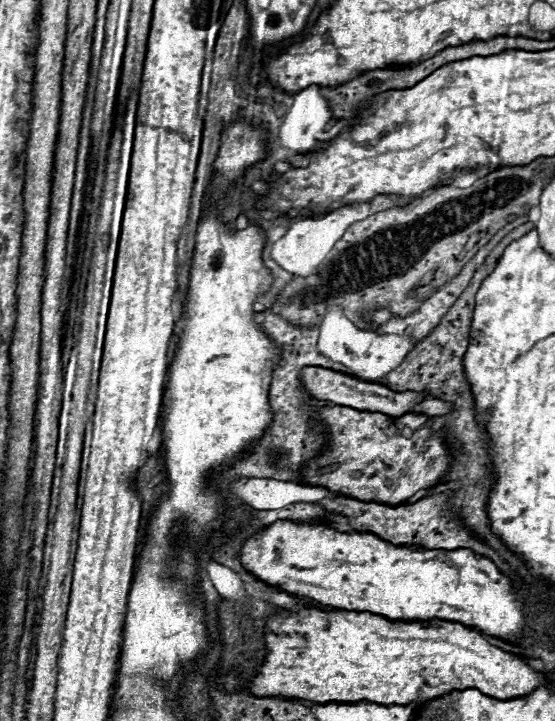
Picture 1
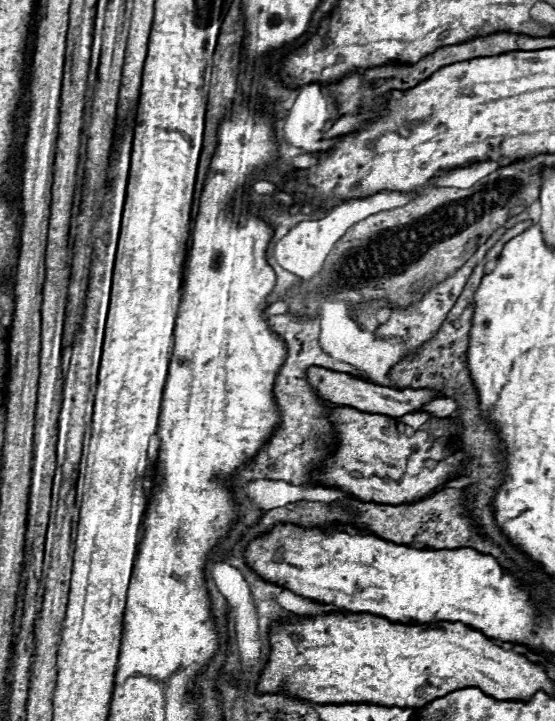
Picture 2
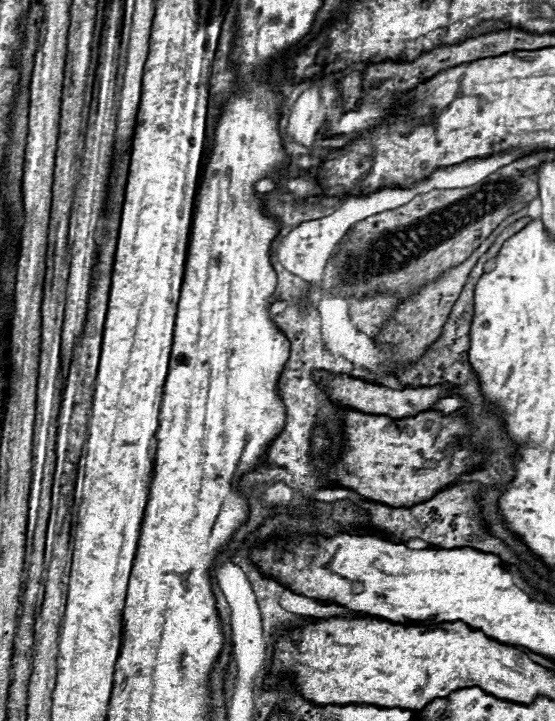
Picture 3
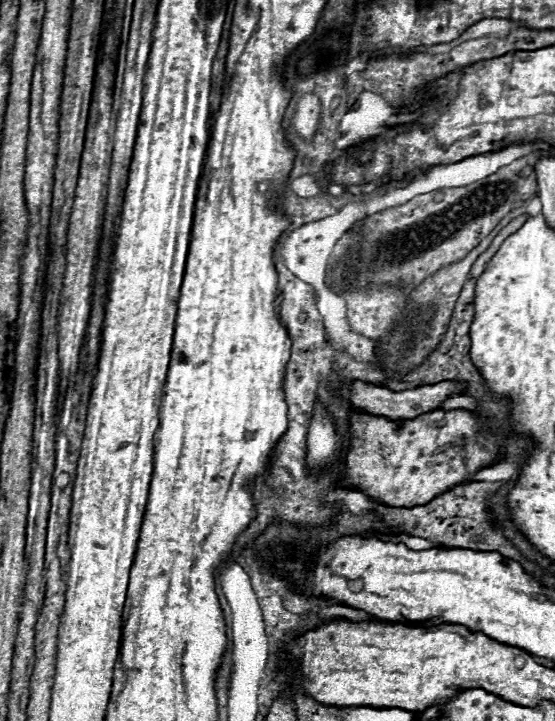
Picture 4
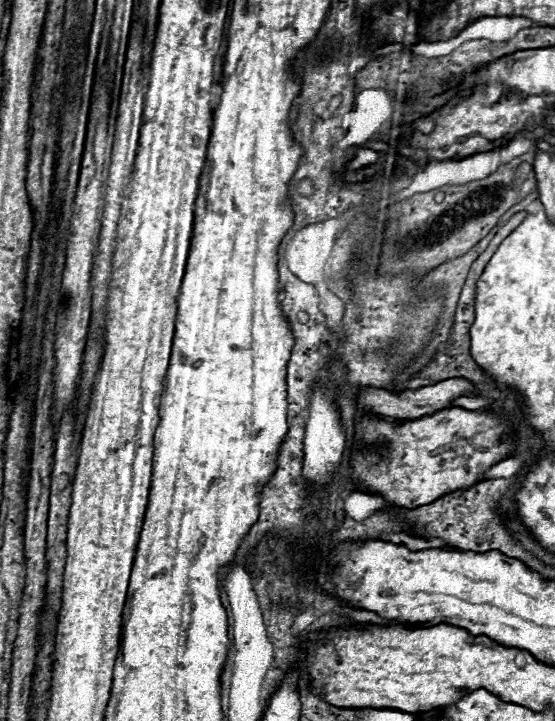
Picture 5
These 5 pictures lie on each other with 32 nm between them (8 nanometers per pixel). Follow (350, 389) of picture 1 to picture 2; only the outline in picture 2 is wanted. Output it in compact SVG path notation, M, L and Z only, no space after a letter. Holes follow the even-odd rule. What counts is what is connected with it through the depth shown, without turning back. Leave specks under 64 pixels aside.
M324 368L308 370L308 382L312 382L312 386L318 390L320 396L324 396L326 400L330 400L334 404L350 406L350 408L356 408L360 412L384 414L384 416L392 416L392 418L400 418L400 416L406 416L406 414L420 412L428 402L436 400L440 396L438 390L396 390L396 388L378 386L378 384L366 382L366 380L354 378L350 374L324 370Z

